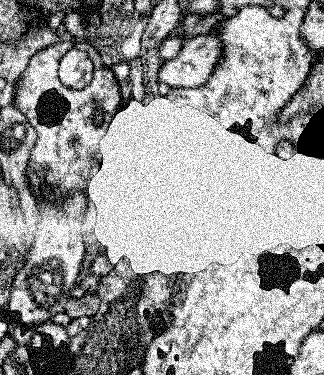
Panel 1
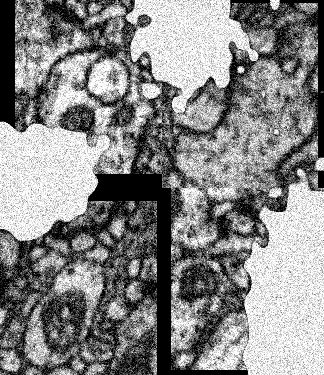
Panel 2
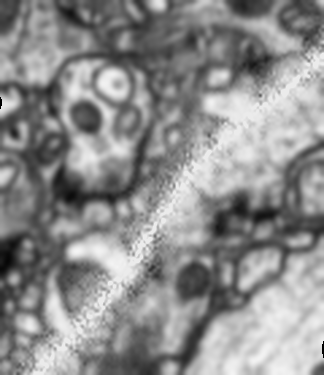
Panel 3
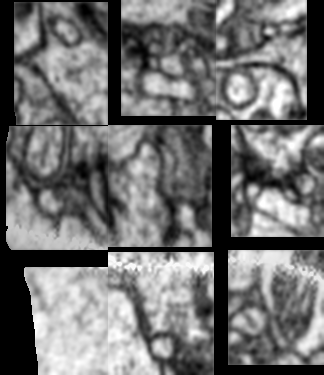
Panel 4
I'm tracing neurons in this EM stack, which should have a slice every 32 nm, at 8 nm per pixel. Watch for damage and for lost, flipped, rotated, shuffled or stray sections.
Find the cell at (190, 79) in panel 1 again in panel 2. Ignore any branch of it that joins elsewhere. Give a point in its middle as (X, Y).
(199, 116)

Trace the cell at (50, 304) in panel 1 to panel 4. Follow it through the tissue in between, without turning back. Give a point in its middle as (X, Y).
(296, 289)

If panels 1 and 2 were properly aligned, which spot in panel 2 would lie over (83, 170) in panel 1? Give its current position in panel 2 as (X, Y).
(93, 216)

